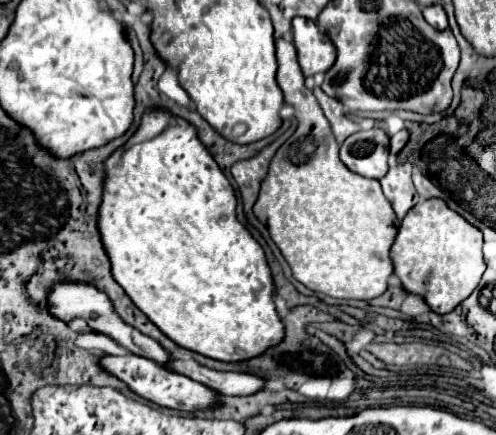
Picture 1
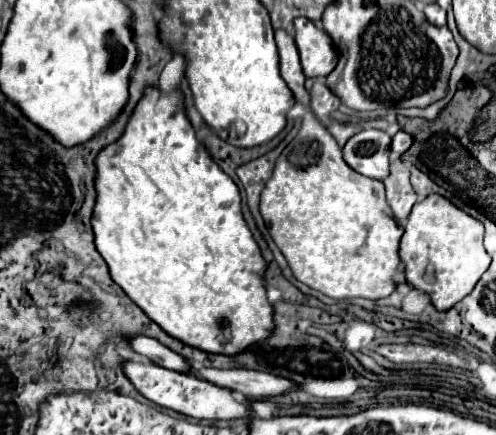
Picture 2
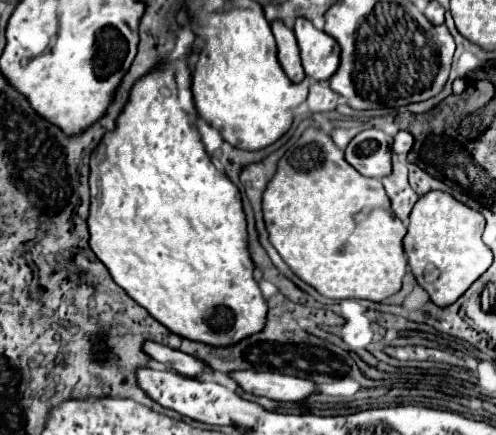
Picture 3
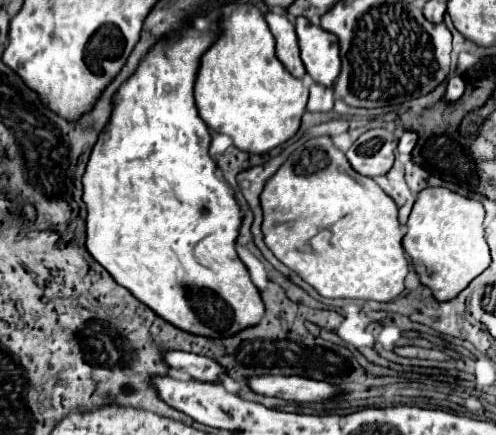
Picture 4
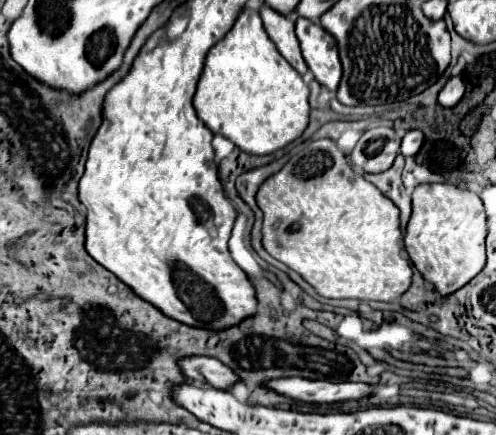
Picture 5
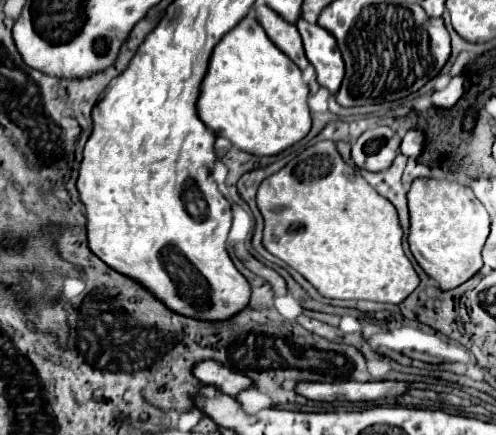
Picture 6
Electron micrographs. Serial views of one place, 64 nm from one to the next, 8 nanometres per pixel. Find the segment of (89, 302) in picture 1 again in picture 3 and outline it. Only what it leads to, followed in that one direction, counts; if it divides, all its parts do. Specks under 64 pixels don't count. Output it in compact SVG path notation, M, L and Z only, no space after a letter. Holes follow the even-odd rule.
M146 342L144 352L150 354L152 360L162 362L168 368L174 368L182 376L196 378L198 374L202 374L208 368L208 364L204 360L200 360L200 358L196 360L196 356L188 356L188 354L184 354L180 350L172 350L172 348L160 346L156 342Z

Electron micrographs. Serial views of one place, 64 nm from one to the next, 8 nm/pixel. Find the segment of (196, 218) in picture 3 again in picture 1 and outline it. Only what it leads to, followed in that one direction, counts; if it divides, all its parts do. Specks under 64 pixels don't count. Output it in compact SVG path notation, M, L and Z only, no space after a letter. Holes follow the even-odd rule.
M148 108L138 124L138 130L130 136L130 140L116 148L104 162L104 194L102 194L102 204L98 208L98 232L102 238L102 246L108 254L108 260L112 264L112 276L114 280L124 288L124 292L130 296L130 300L170 338L174 340L178 346L184 346L188 350L194 350L198 354L204 354L208 358L214 360L224 360L224 362L238 362L238 360L248 360L256 354L262 354L266 348L270 348L272 344L278 344L282 340L284 334L284 324L280 322L280 316L274 308L272 302L272 276L270 276L270 266L264 258L264 250L262 246L252 238L252 234L246 230L246 226L242 222L238 222L236 216L236 192L230 184L230 180L222 174L222 170L218 168L218 164L214 162L214 158L210 156L210 152L206 150L206 146L198 140L196 128L180 118L174 116L170 110L166 108Z

